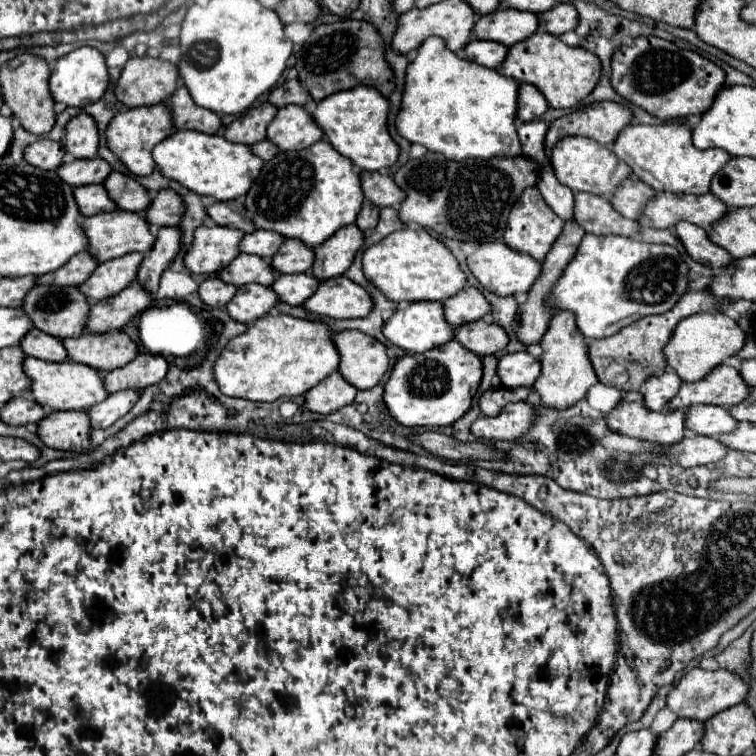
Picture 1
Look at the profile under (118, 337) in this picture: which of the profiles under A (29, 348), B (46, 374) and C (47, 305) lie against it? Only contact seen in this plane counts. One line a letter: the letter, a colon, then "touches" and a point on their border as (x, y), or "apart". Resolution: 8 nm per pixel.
A: touches (65, 349)
B: touches (86, 364)
C: touches (74, 337)

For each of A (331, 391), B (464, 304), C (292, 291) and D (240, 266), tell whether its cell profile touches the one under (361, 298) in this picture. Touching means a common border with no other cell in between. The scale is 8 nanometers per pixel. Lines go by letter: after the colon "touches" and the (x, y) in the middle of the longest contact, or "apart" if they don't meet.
A: apart
B: apart
C: touches (313, 293)
D: apart

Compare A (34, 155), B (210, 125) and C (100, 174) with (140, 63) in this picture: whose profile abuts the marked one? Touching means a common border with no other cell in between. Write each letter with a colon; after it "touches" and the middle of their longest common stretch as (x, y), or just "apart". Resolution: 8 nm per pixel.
A: apart
B: touches (170, 94)
C: apart

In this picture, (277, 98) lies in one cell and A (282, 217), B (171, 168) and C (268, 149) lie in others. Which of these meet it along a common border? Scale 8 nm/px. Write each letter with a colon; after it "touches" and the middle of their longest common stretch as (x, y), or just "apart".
A: apart
B: apart
C: apart

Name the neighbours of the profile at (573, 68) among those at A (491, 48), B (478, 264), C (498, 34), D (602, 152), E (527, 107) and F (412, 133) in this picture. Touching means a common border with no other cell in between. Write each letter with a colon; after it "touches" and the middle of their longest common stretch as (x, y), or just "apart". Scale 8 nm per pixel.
A: touches (504, 58)
B: apart
C: touches (525, 39)
D: apart
E: touches (538, 91)
F: touches (508, 76)

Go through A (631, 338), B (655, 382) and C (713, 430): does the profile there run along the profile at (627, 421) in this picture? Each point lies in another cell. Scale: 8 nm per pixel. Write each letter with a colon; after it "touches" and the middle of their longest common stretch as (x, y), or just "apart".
A: touches (633, 390)
B: touches (650, 408)
C: touches (684, 419)

